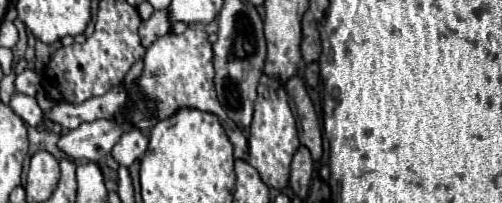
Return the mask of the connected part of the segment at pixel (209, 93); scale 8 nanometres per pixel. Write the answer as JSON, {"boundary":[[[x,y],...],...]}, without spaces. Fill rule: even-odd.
{"boundary":[[[192,23],[188,25],[187,31],[183,35],[175,35],[175,33],[167,33],[163,37],[159,37],[145,53],[145,69],[139,75],[141,81],[141,89],[145,93],[147,99],[157,101],[157,117],[149,117],[143,115],[139,111],[131,111],[127,113],[127,117],[135,123],[137,129],[141,129],[143,133],[149,133],[153,129],[153,125],[157,123],[157,119],[165,119],[171,117],[177,109],[183,107],[195,107],[201,111],[211,111],[215,115],[221,117],[221,123],[235,147],[235,159],[247,159],[247,137],[243,135],[243,131],[233,125],[229,117],[225,115],[223,107],[217,101],[215,95],[215,87],[213,87],[213,51],[211,51],[211,43],[207,41],[207,33],[205,27],[200,23]]]}

